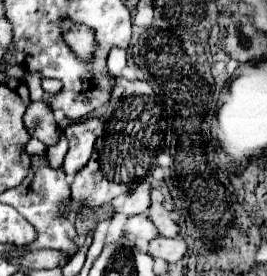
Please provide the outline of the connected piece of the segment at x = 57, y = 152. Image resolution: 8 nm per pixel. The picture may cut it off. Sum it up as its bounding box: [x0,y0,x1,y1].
[48,134,68,168]

